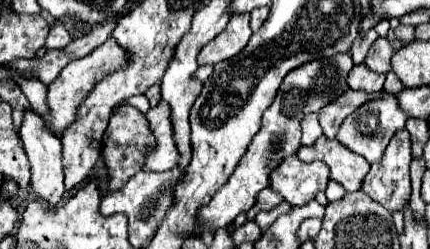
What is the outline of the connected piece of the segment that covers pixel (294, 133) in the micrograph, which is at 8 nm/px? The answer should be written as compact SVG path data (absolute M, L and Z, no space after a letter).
M348 51L348 53L336 53L336 57L332 57L330 63L308 61L304 65L292 69L284 77L284 81L274 97L274 103L262 115L262 129L250 141L248 151L244 153L240 165L234 169L228 183L222 185L220 191L212 197L212 201L200 209L200 213L198 213L202 219L200 227L204 227L204 225L210 225L212 229L228 227L230 223L234 223L238 213L246 213L254 205L258 191L262 191L264 187L270 185L270 179L268 179L270 171L284 157L294 155L298 151L302 115L320 111L324 105L336 101L336 97L342 97L348 91L346 79L348 79L348 73L352 71L352 67L354 67L354 61Z

